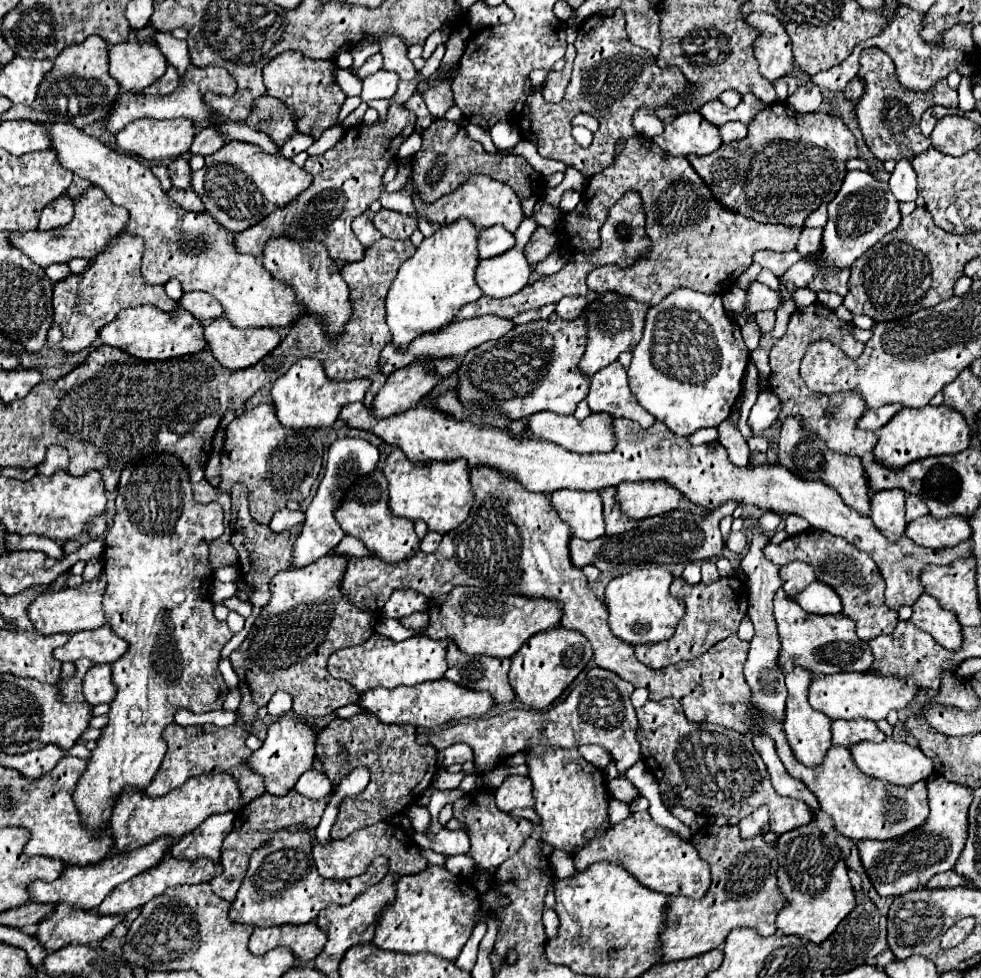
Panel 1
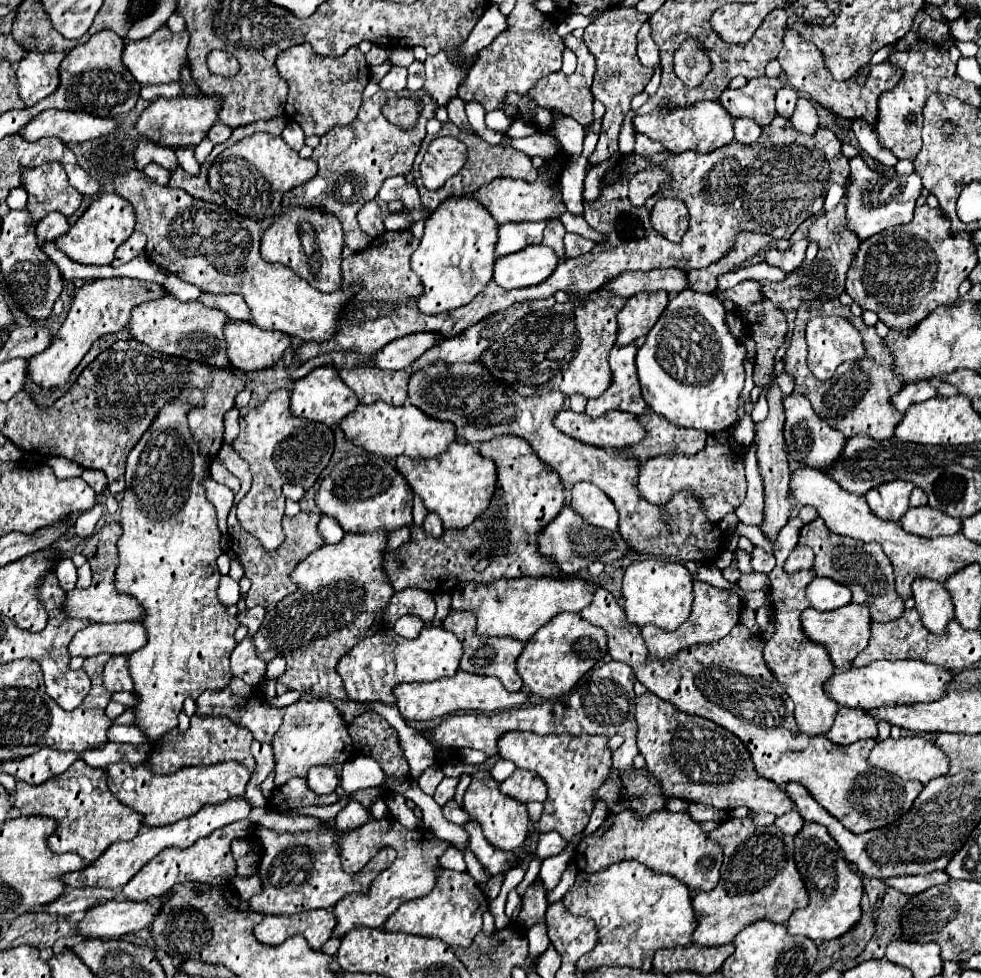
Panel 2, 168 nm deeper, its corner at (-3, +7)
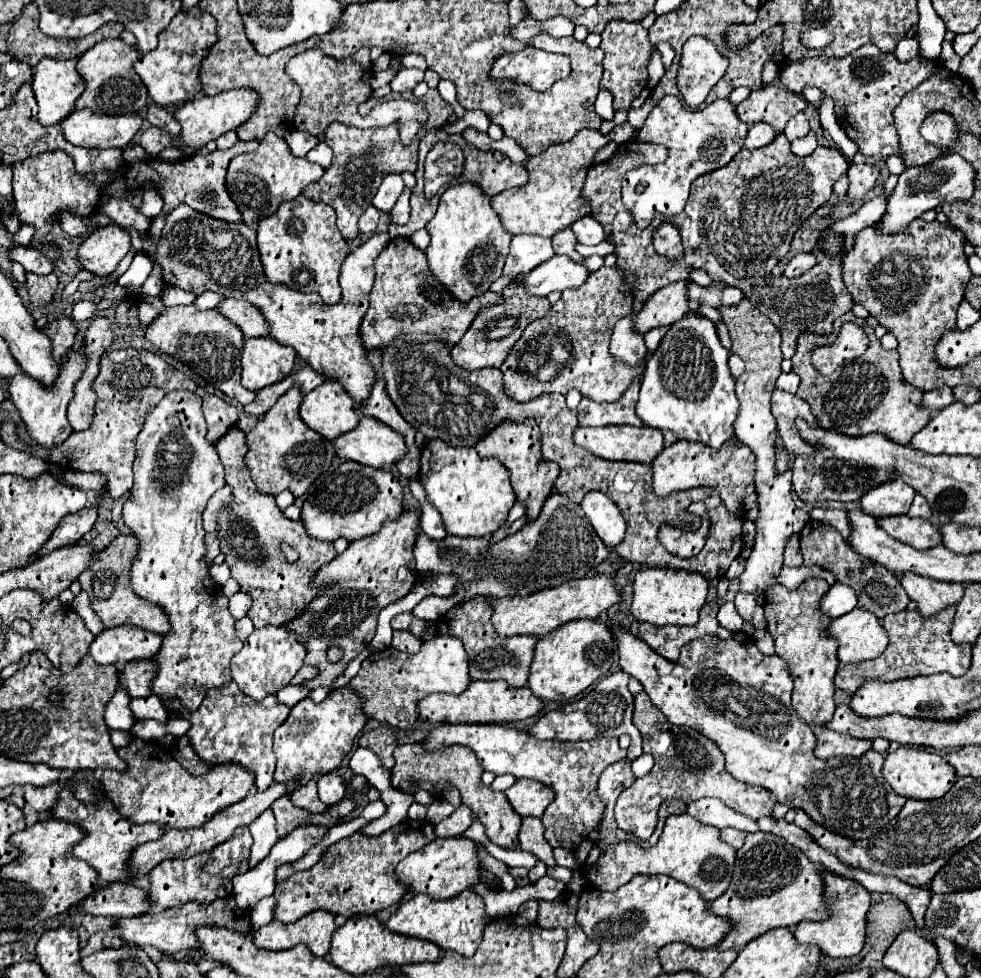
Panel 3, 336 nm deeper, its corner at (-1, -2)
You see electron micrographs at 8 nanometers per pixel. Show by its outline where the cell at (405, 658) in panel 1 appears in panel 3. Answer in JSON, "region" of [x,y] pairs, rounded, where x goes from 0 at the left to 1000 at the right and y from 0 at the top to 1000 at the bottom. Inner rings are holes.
{"region":[[[445,648],[441,654],[431,656],[425,669],[413,669],[401,665],[399,661],[380,667],[370,679],[366,689],[358,695],[358,703],[364,706],[370,714],[370,726],[380,736],[392,738],[401,744],[415,746],[425,736],[425,718],[441,708],[470,710],[480,697],[478,691],[478,673],[472,663],[472,656],[462,650]]]}

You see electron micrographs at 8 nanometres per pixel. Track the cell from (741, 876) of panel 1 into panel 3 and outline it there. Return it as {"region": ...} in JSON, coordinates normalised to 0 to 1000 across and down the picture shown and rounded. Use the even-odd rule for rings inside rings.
{"region":[[[761,853],[759,865],[751,869],[751,881],[743,910],[727,920],[725,933],[743,939],[749,949],[731,967],[735,971],[755,971],[761,963],[794,947],[812,947],[817,941],[841,941],[843,924],[839,918],[841,904],[837,892],[817,869],[790,853]]]}

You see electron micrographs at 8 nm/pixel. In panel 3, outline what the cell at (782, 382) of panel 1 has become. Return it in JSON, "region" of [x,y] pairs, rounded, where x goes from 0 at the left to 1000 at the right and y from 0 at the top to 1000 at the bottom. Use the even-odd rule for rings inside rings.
{"region":[[[870,319],[861,321],[855,327],[859,331],[872,329],[882,337],[882,342],[886,344],[884,362],[857,374],[847,384],[837,384],[833,382],[827,370],[827,360],[829,360],[829,354],[833,354],[831,352],[833,344],[819,342],[814,346],[812,362],[808,364],[808,380],[814,382],[817,387],[812,405],[817,405],[827,413],[833,434],[841,440],[851,440],[865,446],[882,446],[888,442],[898,442],[906,446],[910,452],[927,454],[931,444],[935,444],[949,429],[949,421],[939,415],[941,399],[935,399],[935,395],[920,391],[914,358],[898,356],[896,346],[892,344],[890,335],[882,327],[874,325]]]}

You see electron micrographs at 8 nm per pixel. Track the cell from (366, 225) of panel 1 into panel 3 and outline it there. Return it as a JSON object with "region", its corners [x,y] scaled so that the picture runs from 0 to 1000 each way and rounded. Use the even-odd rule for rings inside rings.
{"region":[[[376,211],[370,221],[366,223],[366,235],[368,237],[380,237],[380,233],[384,231],[386,227],[386,215],[382,211]]]}

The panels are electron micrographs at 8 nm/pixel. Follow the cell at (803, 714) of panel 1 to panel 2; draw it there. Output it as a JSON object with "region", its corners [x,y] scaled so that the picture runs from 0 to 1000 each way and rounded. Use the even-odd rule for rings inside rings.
{"region":[[[812,529],[804,531],[802,537],[794,543],[794,547],[790,551],[792,580],[784,586],[784,594],[786,594],[786,606],[790,612],[788,625],[790,625],[792,637],[790,637],[790,647],[788,647],[786,655],[780,657],[780,678],[792,690],[794,700],[800,704],[800,709],[810,719],[810,737],[814,741],[814,747],[823,749],[825,754],[833,754],[833,752],[841,752],[847,745],[851,731],[855,727],[855,721],[851,717],[847,717],[839,707],[839,698],[849,690],[849,678],[839,662],[831,660],[829,655],[825,655],[819,649],[817,635],[814,635],[817,625],[821,621],[825,621],[825,615],[821,612],[819,604],[821,604],[821,598],[831,590],[831,586],[812,584],[808,588],[802,588],[798,584],[798,576],[811,558],[817,539],[819,539],[819,533],[814,533]]]}

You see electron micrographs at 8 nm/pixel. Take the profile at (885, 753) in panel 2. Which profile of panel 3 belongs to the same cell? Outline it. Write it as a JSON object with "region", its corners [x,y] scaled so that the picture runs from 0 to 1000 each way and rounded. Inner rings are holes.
{"region":[[[918,763],[916,767],[912,767],[902,775],[900,796],[906,800],[912,812],[933,818],[955,818],[963,814],[976,800],[976,791],[971,783],[961,773],[937,765],[923,765],[923,763]]]}

